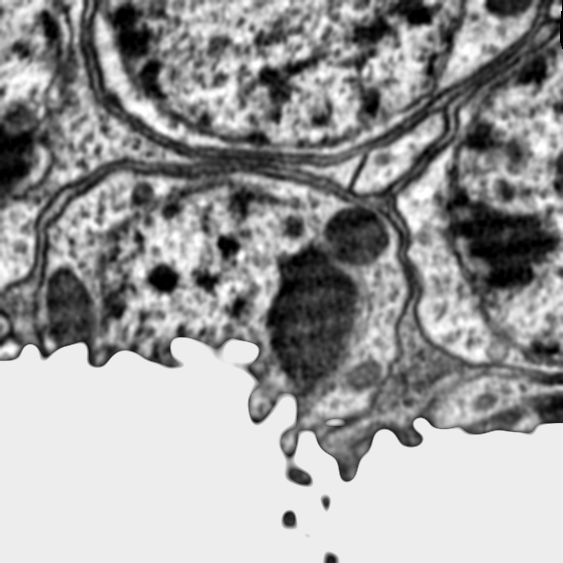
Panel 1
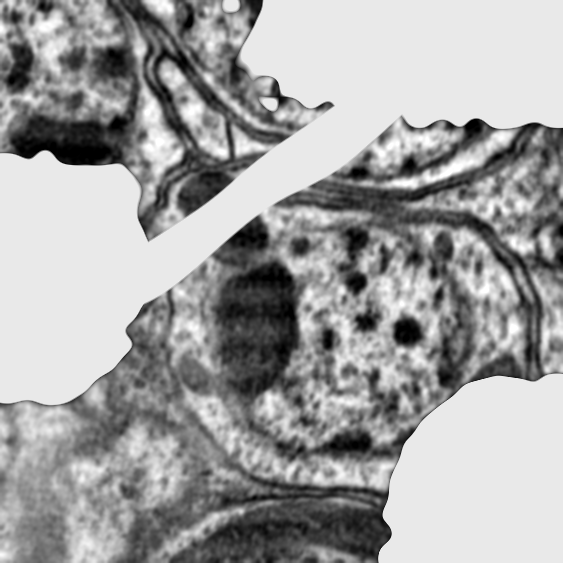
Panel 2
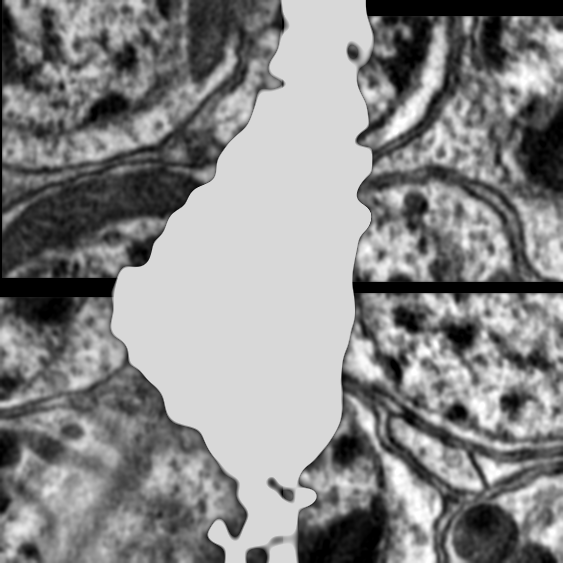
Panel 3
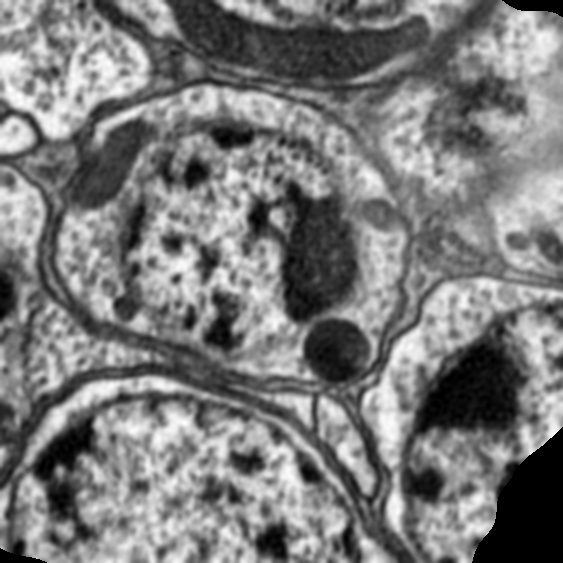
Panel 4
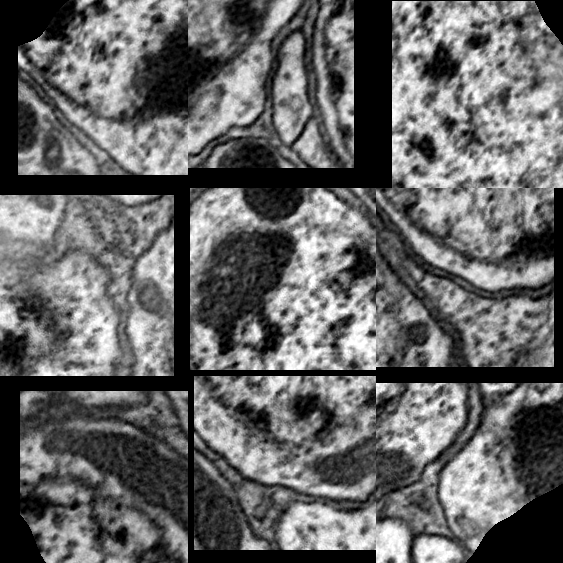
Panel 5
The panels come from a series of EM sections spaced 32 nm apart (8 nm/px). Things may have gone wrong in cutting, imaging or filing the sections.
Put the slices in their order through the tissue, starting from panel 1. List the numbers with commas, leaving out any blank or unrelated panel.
1, 2, 3, 4, 5

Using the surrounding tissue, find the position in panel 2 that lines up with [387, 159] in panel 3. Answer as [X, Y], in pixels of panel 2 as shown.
[432, 197]

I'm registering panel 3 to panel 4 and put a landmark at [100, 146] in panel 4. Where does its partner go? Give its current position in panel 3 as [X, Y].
[223, 41]

